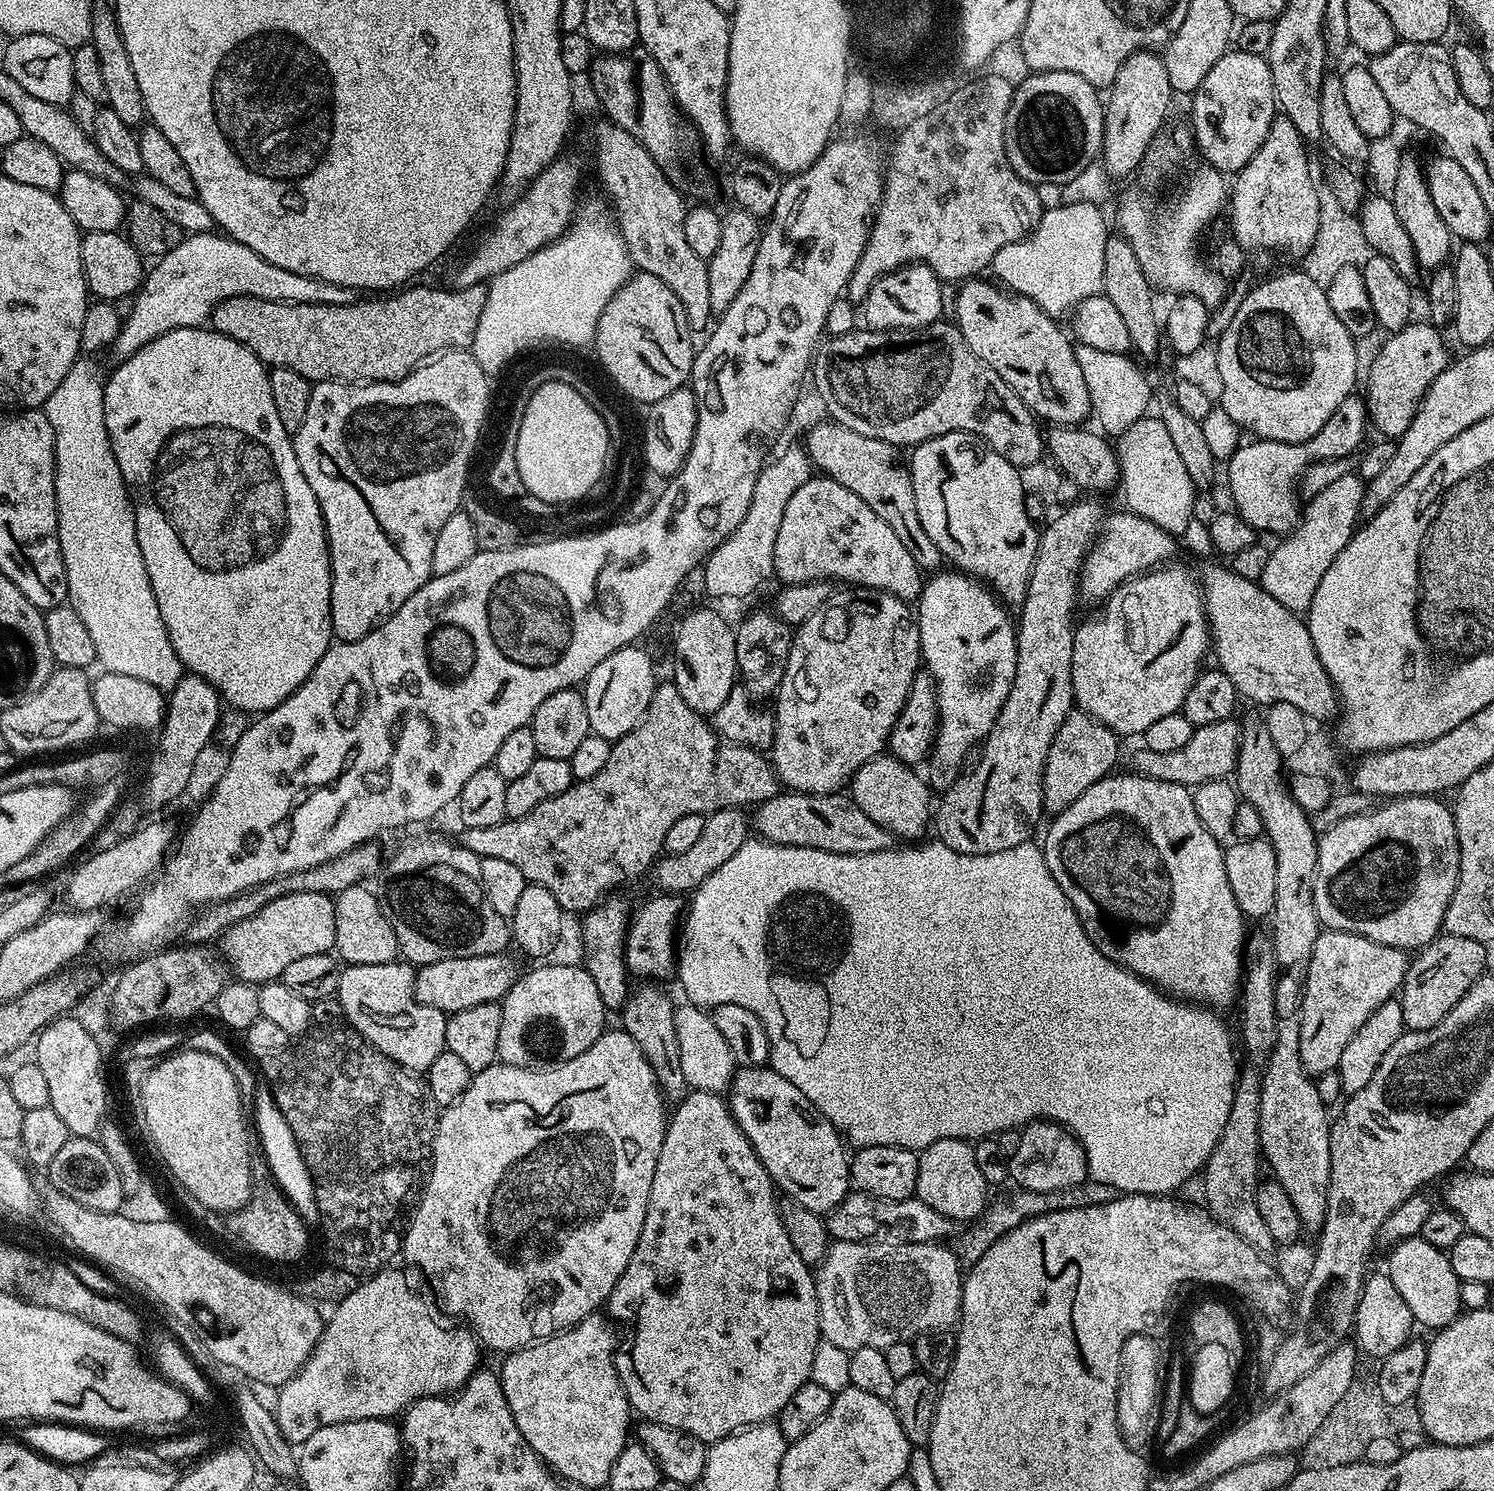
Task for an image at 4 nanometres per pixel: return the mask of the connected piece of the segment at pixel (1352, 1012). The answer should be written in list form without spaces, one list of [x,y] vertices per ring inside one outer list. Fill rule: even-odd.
[[[1335,930],[1321,931],[1314,942],[1314,954],[1310,958],[1310,970],[1304,983],[1304,997],[1300,1011],[1300,1037],[1298,1050],[1302,1054],[1302,1066],[1313,1077],[1324,1072],[1335,1072],[1342,1058],[1342,1050],[1346,1050],[1346,1042],[1358,1034],[1362,1022],[1382,1006],[1382,1002],[1393,999],[1404,984],[1404,975],[1408,972],[1410,956],[1405,949],[1386,946],[1374,942],[1365,936],[1353,932]]]

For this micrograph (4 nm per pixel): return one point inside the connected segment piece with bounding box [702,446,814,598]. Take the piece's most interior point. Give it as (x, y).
(738, 565)

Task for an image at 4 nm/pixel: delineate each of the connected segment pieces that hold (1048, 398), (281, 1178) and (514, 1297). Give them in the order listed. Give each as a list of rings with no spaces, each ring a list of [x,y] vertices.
[[[973,278],[963,281],[960,289],[954,292],[954,323],[959,328],[962,338],[974,350],[974,354],[986,365],[997,372],[999,378],[1006,382],[1022,398],[1022,402],[1030,411],[1035,412],[1041,421],[1052,426],[1080,426],[1089,419],[1092,411],[1090,390],[1086,386],[1086,378],[1082,374],[1080,356],[1072,349],[1068,341],[1069,333],[1059,328],[1053,317],[1040,309],[1034,301],[1025,296],[1018,296],[1011,290],[987,284],[984,278]]]
[[[263,1078],[257,1081],[252,1097],[254,1103],[254,1120],[262,1146],[262,1156],[271,1168],[272,1176],[276,1184],[283,1190],[284,1196],[295,1206],[296,1212],[304,1222],[312,1225],[317,1224],[320,1218],[318,1204],[315,1198],[315,1188],[309,1171],[306,1169],[305,1159],[302,1158],[300,1147],[290,1130],[286,1118],[282,1117],[277,1103],[274,1102],[273,1092],[269,1083]]]
[[[605,1030],[594,1042],[594,1046],[582,1050],[582,1054],[578,1054],[578,1058],[570,1058],[561,1064],[553,1064],[542,1068],[523,1068],[522,1066],[510,1066],[499,1062],[492,1064],[486,1070],[475,1073],[468,1089],[455,1102],[447,1105],[446,1114],[442,1122],[438,1124],[438,1139],[434,1141],[436,1143],[436,1176],[430,1177],[428,1196],[424,1196],[420,1216],[414,1218],[412,1232],[408,1232],[408,1256],[412,1256],[412,1260],[416,1264],[424,1264],[424,1268],[428,1268],[427,1273],[430,1278],[440,1276],[440,1292],[444,1295],[445,1302],[454,1311],[461,1312],[469,1320],[467,1323],[470,1325],[471,1331],[485,1349],[493,1348],[494,1351],[500,1352],[499,1354],[516,1352],[520,1348],[525,1348],[527,1344],[535,1344],[538,1340],[547,1340],[549,1336],[555,1336],[557,1332],[564,1332],[568,1328],[572,1328],[578,1322],[586,1319],[587,1316],[593,1315],[597,1310],[603,1309],[607,1305],[608,1295],[614,1290],[618,1278],[622,1278],[622,1274],[638,1246],[638,1238],[642,1234],[643,1222],[646,1220],[646,1210],[650,1202],[650,1186],[654,1182],[654,1170],[658,1164],[658,1154],[662,1154],[662,1138],[668,1129],[669,1113],[666,1108],[664,1112],[664,1106],[666,1106],[666,1099],[660,1090],[658,1081],[656,1081],[650,1062],[644,1057],[638,1042],[623,1030],[617,1030],[617,1032]]]

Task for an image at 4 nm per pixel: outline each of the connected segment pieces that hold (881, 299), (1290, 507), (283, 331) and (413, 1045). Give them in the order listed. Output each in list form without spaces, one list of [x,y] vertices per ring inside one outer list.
[[[906,264],[902,268],[886,273],[870,290],[870,294],[862,302],[862,320],[869,328],[877,328],[883,332],[899,328],[924,328],[928,324],[937,323],[946,312],[942,302],[942,294],[946,291],[940,277],[925,264]]]
[[[1347,396],[1342,406],[1338,406],[1338,410],[1326,418],[1326,426],[1322,426],[1322,430],[1318,430],[1318,434],[1306,442],[1287,444],[1256,438],[1251,441],[1253,444],[1241,443],[1236,453],[1226,461],[1231,507],[1257,533],[1273,532],[1276,538],[1280,538],[1291,532],[1302,515],[1301,497],[1292,496],[1292,480],[1299,481],[1308,465],[1316,460],[1340,459],[1355,453],[1365,443],[1364,431],[1370,428],[1368,406],[1358,396]]]
[[[475,284],[469,288],[451,288],[448,286],[445,286],[445,288],[412,287],[416,286],[405,287],[395,294],[381,295],[384,296],[381,300],[364,300],[364,298],[360,298],[354,304],[343,304],[342,306],[330,306],[329,304],[283,304],[282,302],[270,302],[269,300],[254,298],[253,296],[235,296],[234,298],[226,298],[213,310],[210,317],[210,327],[212,331],[222,334],[226,338],[234,338],[234,342],[246,346],[265,366],[298,370],[298,374],[302,374],[307,380],[313,382],[322,380],[338,380],[341,382],[401,380],[409,376],[415,368],[419,368],[429,358],[435,357],[445,350],[471,349],[474,342],[474,334],[478,330],[478,318],[482,318],[482,306],[486,306],[486,298],[488,297],[487,287],[483,284]]]
[[[393,962],[382,966],[347,965],[340,973],[340,981],[336,987],[336,996],[342,1002],[345,1021],[364,1036],[382,1054],[390,1055],[394,1062],[417,1074],[427,1073],[430,1062],[438,1058],[438,1054],[446,1051],[446,1022],[448,1016],[439,1012],[434,1006],[426,1006],[416,1000],[412,987],[416,981],[413,965],[407,962]]]

